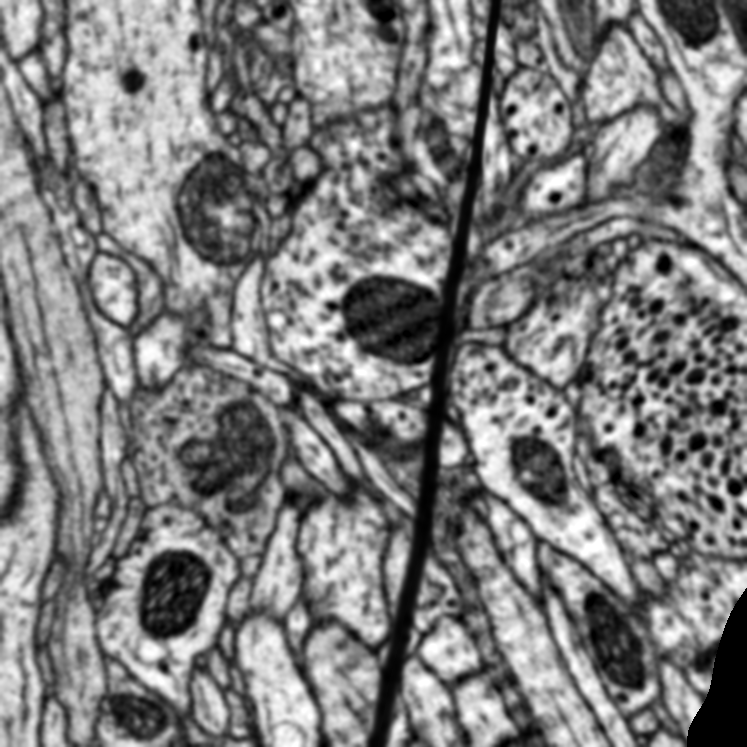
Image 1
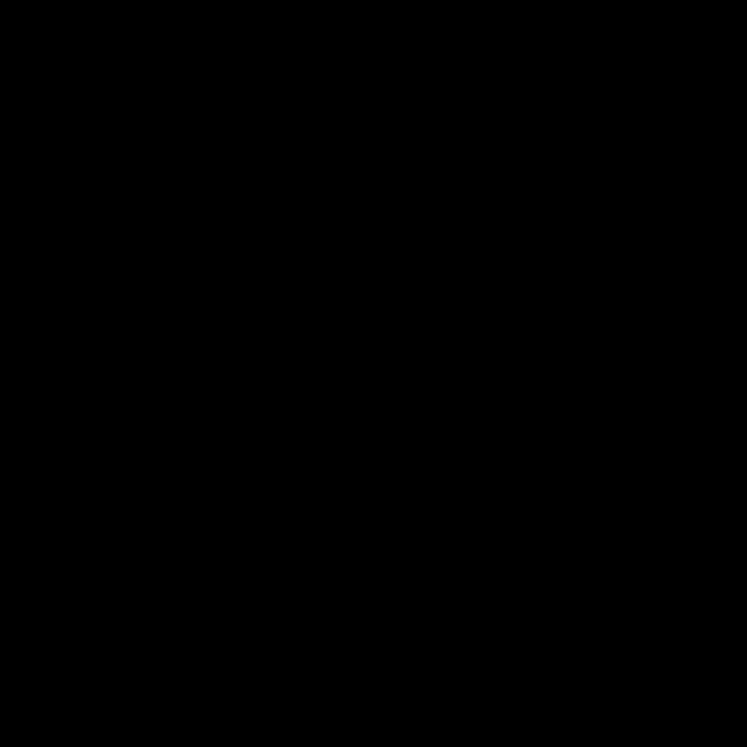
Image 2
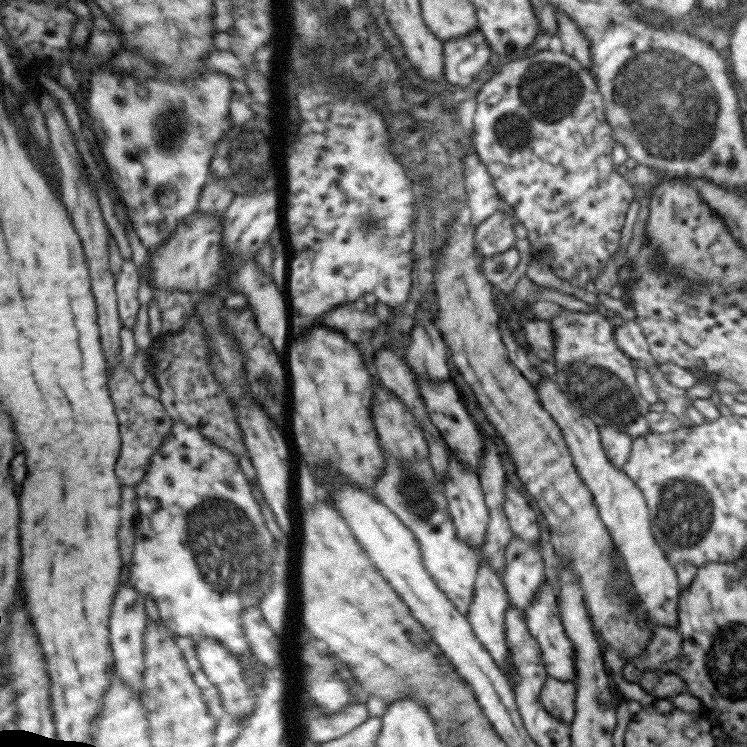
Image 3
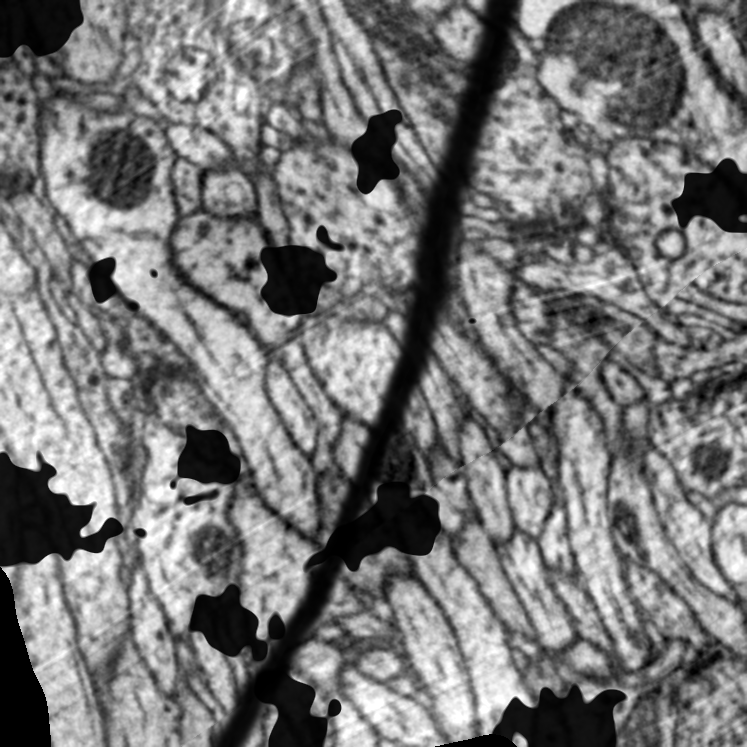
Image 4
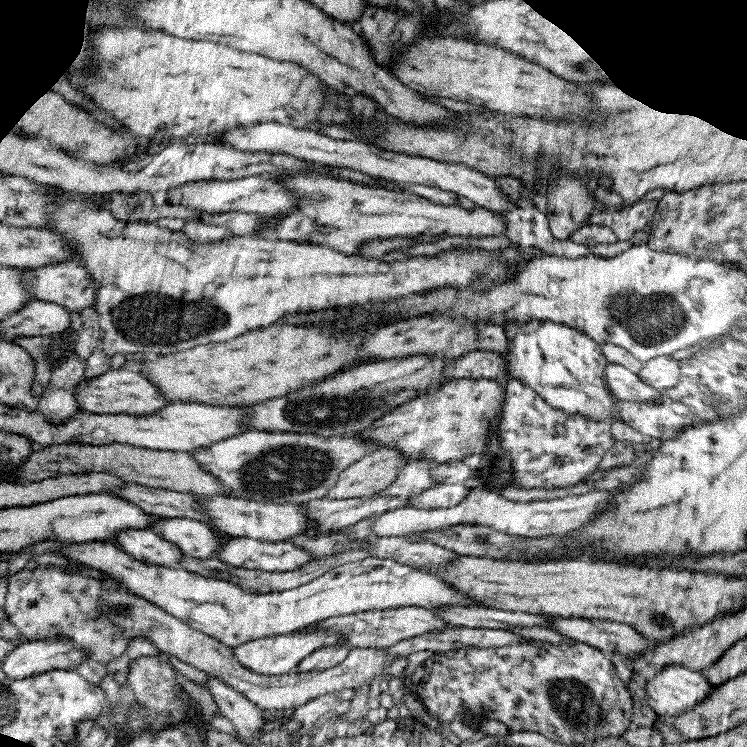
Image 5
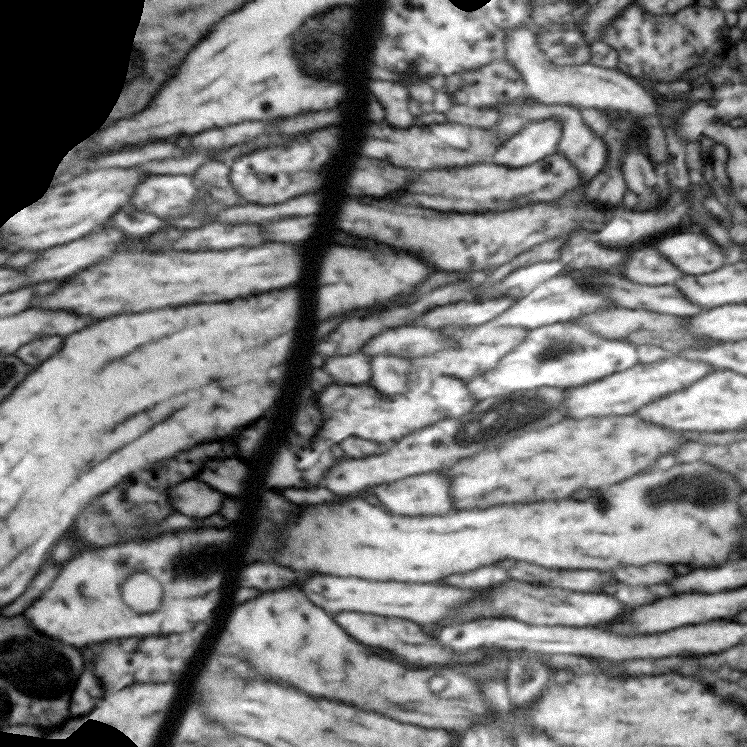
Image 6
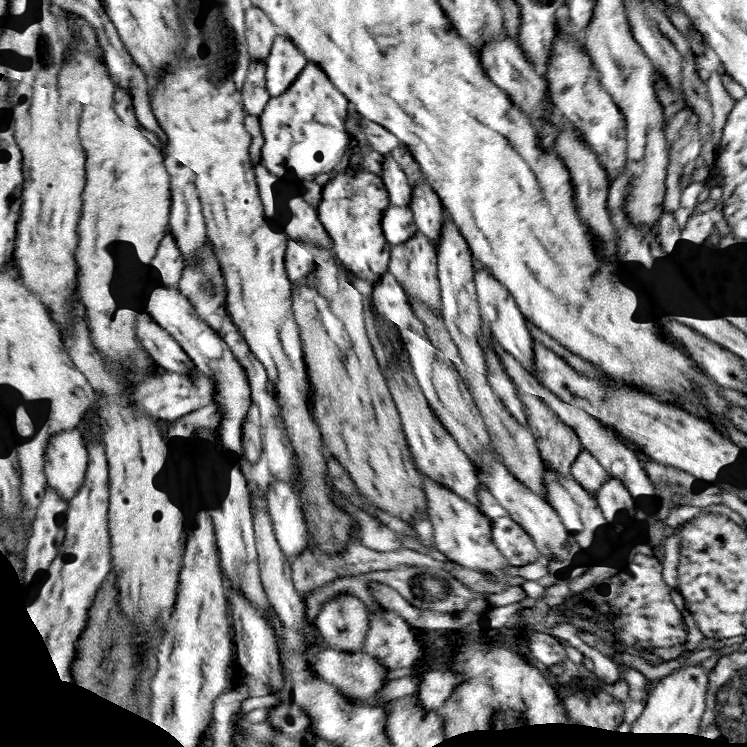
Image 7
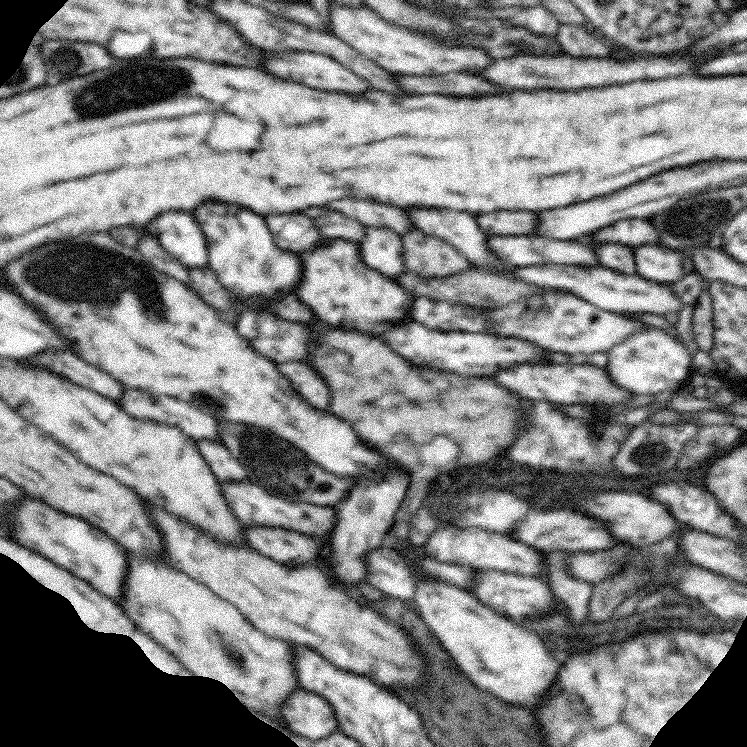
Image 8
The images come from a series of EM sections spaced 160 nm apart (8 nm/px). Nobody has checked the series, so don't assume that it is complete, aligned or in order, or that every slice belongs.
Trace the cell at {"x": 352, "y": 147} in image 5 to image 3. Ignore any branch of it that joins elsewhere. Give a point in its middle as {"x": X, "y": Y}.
{"x": 130, "y": 620}

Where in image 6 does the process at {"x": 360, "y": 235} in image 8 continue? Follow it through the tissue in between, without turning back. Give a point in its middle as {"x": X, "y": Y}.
{"x": 353, "y": 369}

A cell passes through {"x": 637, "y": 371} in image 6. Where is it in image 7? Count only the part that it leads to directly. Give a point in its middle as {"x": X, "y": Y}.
{"x": 435, "y": 454}

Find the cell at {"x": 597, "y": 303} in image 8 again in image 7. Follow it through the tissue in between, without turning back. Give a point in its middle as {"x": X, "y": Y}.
{"x": 576, "y": 508}

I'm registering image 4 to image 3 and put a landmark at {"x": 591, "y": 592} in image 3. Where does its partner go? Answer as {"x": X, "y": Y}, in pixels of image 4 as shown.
{"x": 617, "y": 546}

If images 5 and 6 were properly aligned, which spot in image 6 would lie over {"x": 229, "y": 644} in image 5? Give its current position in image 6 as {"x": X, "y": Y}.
{"x": 611, "y": 189}

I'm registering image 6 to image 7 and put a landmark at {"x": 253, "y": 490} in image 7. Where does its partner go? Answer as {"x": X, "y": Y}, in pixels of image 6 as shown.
{"x": 605, "y": 591}

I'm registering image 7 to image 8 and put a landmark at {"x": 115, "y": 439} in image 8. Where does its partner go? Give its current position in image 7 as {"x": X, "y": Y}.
{"x": 118, "y": 133}

